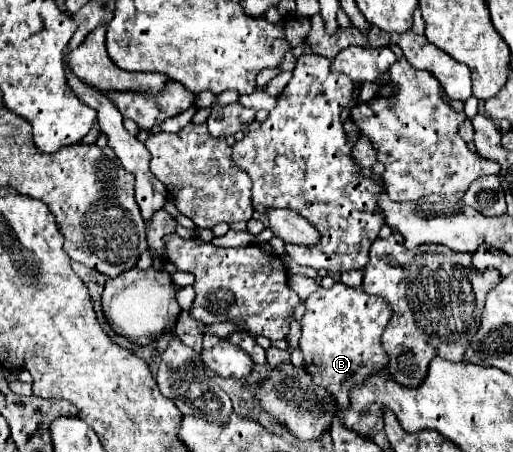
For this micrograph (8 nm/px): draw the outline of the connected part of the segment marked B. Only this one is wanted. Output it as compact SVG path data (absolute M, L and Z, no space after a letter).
M341 281L331 289L319 287L305 299L305 307L299 341L305 355L305 371L315 385L329 391L337 409L349 409L351 389L387 367L389 357L381 347L381 333L391 319L391 307L383 297L367 295L361 287L353 289Z

